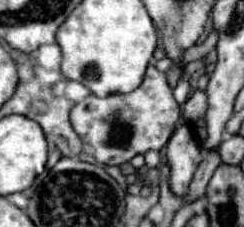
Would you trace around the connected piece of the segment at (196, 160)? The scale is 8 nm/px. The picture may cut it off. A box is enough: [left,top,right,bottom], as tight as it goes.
[166,124,202,198]

